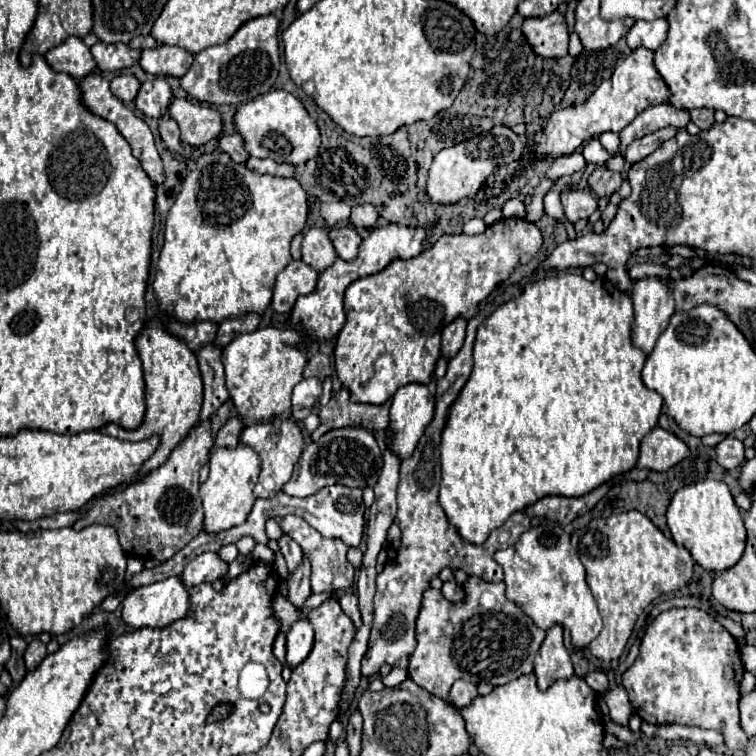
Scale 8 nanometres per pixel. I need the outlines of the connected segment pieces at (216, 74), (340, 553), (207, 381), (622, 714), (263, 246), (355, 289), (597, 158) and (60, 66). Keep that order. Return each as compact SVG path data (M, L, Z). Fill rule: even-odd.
M274 15L256 17L244 23L236 35L222 43L208 47L194 55L188 73L180 77L180 87L200 103L210 105L240 105L270 91L278 77L280 49L278 49L278 19Z
M284 515L280 519L280 529L296 539L300 543L302 551L308 551L308 557L312 559L312 593L332 593L332 591L344 591L352 587L354 583L354 567L346 559L348 545L340 539L326 539L322 537L314 527L310 527L302 517L298 515Z
M206 345L196 353L198 365L202 371L204 379L204 405L200 411L200 419L196 425L202 421L210 419L210 415L224 403L228 401L228 391L224 387L224 367L220 363L220 349L214 345Z
M618 685L616 689L612 691L606 691L604 693L604 701L610 709L610 719L622 727L628 727L628 719L632 715L632 705L628 701L628 695L626 695L626 689L622 685Z
M218 149L204 153L186 175L182 191L166 217L164 245L152 283L160 311L182 323L222 323L246 313L264 313L272 301L276 275L292 261L290 241L304 231L306 219L308 197L294 177L254 173Z
M500 219L480 235L442 235L420 255L412 259L394 259L380 273L356 279L344 295L346 323L340 329L334 347L336 375L350 391L350 399L382 405L402 385L430 383L434 365L440 357L440 333L444 325L460 315L464 315L464 319L474 317L480 311L480 303L488 299L494 287L506 281L518 265L528 263L540 247L542 235L534 223L526 219Z
M590 139L590 141L582 147L582 155L584 155L586 163L596 163L596 165L606 163L606 161L610 159L608 151L600 145L600 141L598 141L598 139Z
M68 37L62 45L50 49L44 57L54 71L68 73L74 79L82 79L96 69L90 49L78 37Z

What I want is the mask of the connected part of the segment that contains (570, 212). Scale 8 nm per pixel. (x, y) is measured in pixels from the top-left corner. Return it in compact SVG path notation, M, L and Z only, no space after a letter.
M588 189L564 191L562 193L562 205L564 205L568 221L572 221L572 223L576 223L578 219L588 219L598 209L596 197Z

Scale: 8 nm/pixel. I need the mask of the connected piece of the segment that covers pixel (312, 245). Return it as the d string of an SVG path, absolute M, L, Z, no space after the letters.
M310 227L302 241L302 261L314 271L322 273L336 261L336 257L338 255L332 247L332 241L328 239L328 231Z

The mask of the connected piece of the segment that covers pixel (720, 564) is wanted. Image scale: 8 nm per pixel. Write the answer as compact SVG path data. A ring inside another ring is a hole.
M704 479L678 489L668 507L668 527L676 545L686 547L692 559L706 571L726 571L734 567L746 545L746 529L730 489L724 481Z

